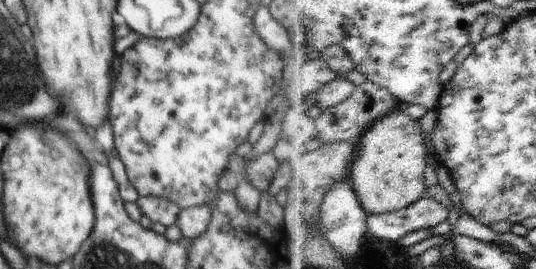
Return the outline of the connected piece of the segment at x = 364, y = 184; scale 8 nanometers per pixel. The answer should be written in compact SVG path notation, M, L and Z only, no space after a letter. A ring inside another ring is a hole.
M401 107L364 134L353 163L351 182L370 216L387 214L406 209L426 196L426 169L428 147L422 123Z

